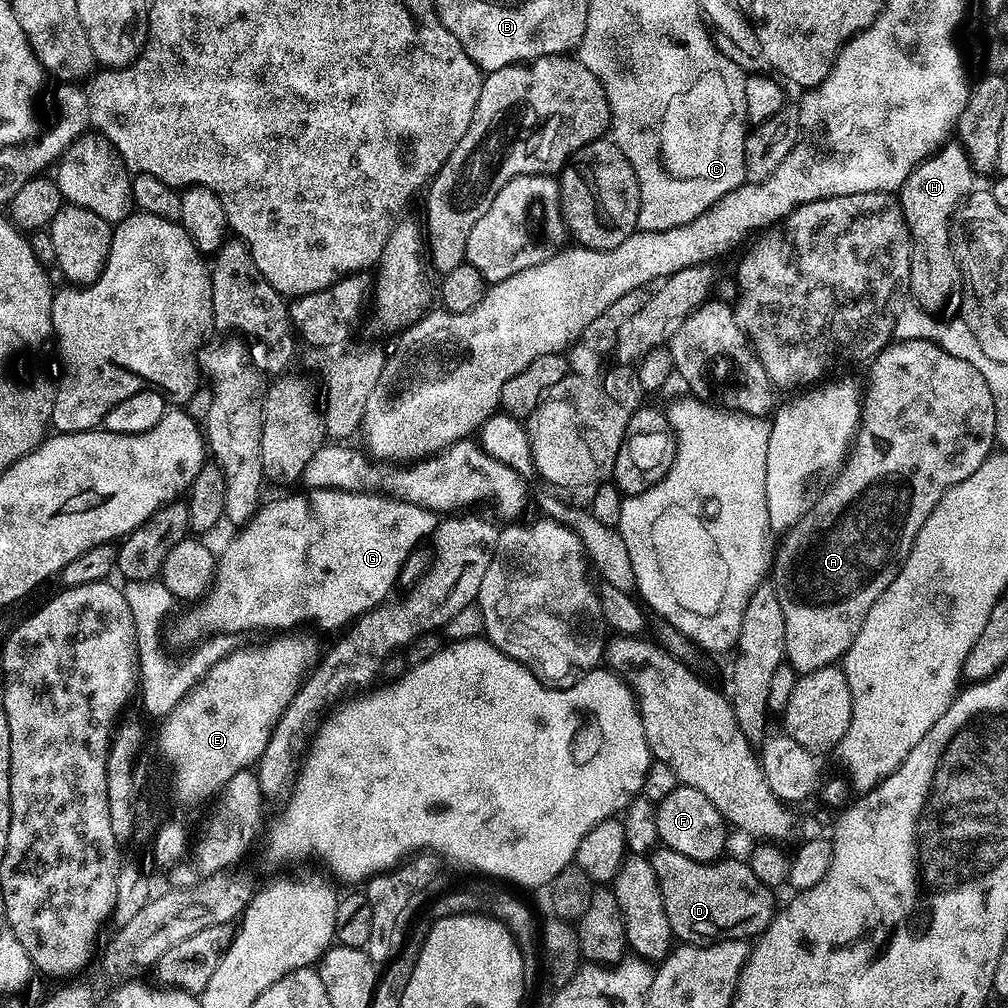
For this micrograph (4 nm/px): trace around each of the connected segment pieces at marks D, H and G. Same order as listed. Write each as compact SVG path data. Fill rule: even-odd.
M657 846L650 853L654 878L658 878L658 890L662 890L662 902L666 906L666 918L672 927L673 937L680 942L696 942L703 938L715 942L721 938L730 940L748 940L759 937L768 929L768 923L778 911L778 903L773 889L767 888L758 878L754 878L751 863L721 858L711 862L686 858L678 850Z
M949 142L935 156L931 156L919 164L910 174L910 178L898 189L898 199L912 235L912 261L910 262L907 291L912 292L911 299L916 307L921 308L924 312L956 314L961 311L964 276L960 273L956 256L952 252L950 225L953 223L958 205L969 192L973 191L972 179L974 179L972 164L968 161L968 155L964 152L964 148L958 142Z
M314 488L311 490L300 490L300 493L297 496L284 496L281 500L272 500L269 502L261 503L260 507L256 509L256 513L247 520L247 522L239 529L240 532L236 537L233 538L232 541L229 542L228 545L224 548L224 553L219 553L218 559L215 561L215 576L212 577L211 587L207 592L204 593L202 599L199 602L193 603L191 605L192 608L189 612L184 612L180 617L177 618L176 621L172 624L172 629L170 627L166 632L166 640L168 640L172 644L192 644L195 640L197 642L203 641L205 638L211 638L217 634L233 634L232 632L252 632L255 628L276 628L272 630L290 630L294 624L304 624L307 620L318 620L324 627L326 628L340 628L343 629L345 626L351 625L355 620L359 618L359 616L365 616L367 612L371 608L379 608L381 604L385 603L389 599L388 595L392 592L392 587L396 584L396 579L400 576L400 567L404 564L404 559L407 558L408 555L411 554L412 551L416 548L416 543L419 540L427 541L429 537L432 535L432 531L436 529L436 525L438 523L437 513L431 512L428 508L423 508L422 506L418 506L417 504L411 504L410 502L406 502L405 500L398 500L395 498L389 498L383 494L369 494L367 492L340 492L336 488Z

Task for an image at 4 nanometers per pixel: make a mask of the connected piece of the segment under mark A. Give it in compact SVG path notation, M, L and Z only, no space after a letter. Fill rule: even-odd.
M902 340L889 343L887 348L881 350L871 361L872 369L868 372L868 389L862 392L860 406L860 427L856 429L855 437L849 447L847 457L841 465L839 472L832 477L827 488L806 510L806 514L787 532L783 533L780 549L775 549L774 559L770 564L770 583L778 594L778 606L782 606L782 618L786 622L786 638L784 639L784 655L787 663L792 665L797 674L816 671L828 665L835 665L847 652L854 642L858 630L862 630L862 622L866 622L866 614L870 614L870 606L878 602L882 590L894 582L900 573L900 567L906 562L910 550L914 546L914 538L918 538L918 530L922 530L922 522L930 518L934 506L950 490L950 486L958 486L962 478L970 478L986 457L991 456L996 444L996 411L994 398L990 394L990 386L986 386L986 378L974 370L962 358L954 358L946 350L942 350L929 340Z

